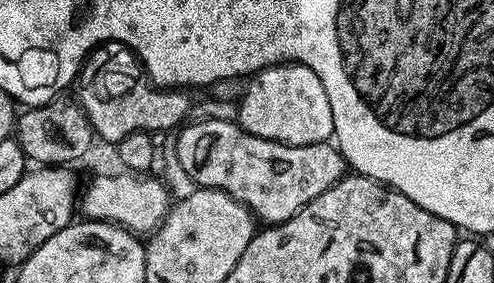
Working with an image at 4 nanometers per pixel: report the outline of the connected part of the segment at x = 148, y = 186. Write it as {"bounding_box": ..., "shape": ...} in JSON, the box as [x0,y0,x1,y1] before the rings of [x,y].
{"bounding_box":[78,171,170,235],"shape":[[[131,171],[104,173],[88,186],[83,186],[78,205],[83,216],[94,221],[113,221],[137,235],[148,235],[164,222],[170,208],[168,188],[159,176],[141,175]]]}

